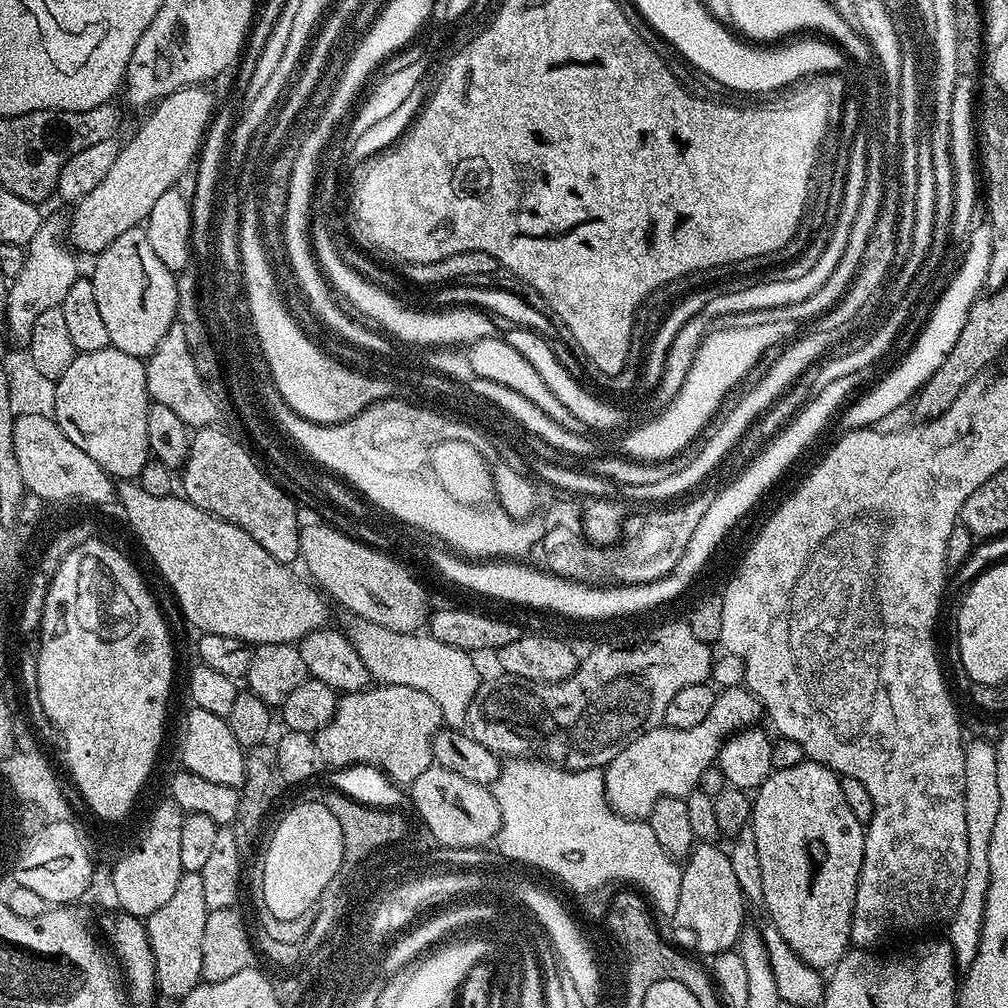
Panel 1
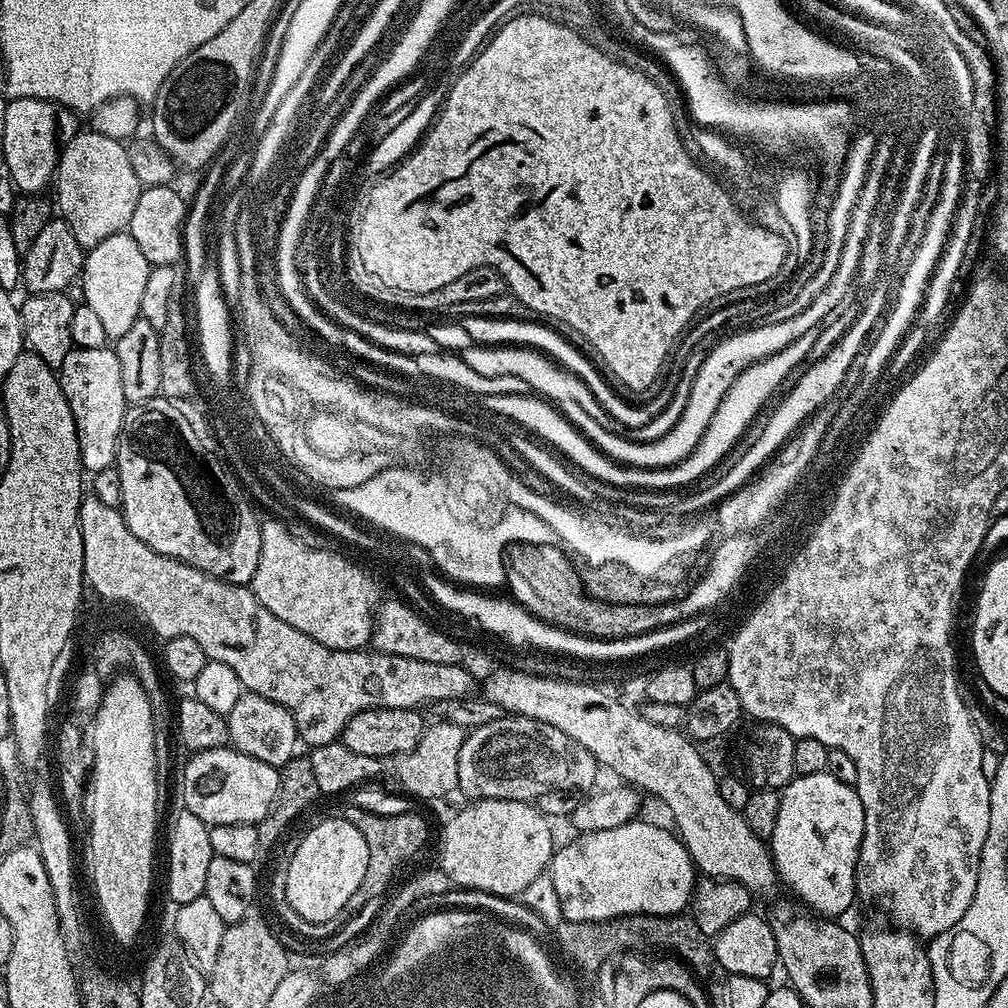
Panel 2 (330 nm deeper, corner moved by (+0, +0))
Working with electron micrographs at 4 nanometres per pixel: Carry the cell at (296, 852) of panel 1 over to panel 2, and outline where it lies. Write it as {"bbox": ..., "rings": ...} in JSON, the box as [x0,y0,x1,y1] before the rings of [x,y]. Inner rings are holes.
{"bbox":[282,818,370,924],"rings":[[[339,818],[324,820],[321,824],[316,824],[300,840],[300,845],[292,852],[292,857],[288,860],[288,873],[282,876],[282,881],[286,886],[286,898],[288,904],[301,920],[321,924],[330,922],[339,917],[339,912],[343,913],[348,901],[353,897],[354,892],[362,886],[362,878],[366,878],[366,866],[370,858],[370,850],[366,850],[366,838],[350,822]]]}

